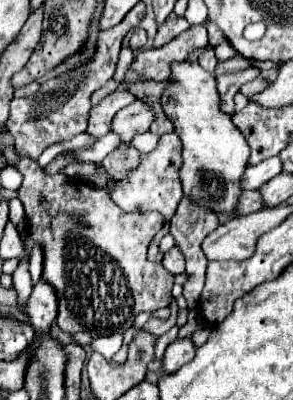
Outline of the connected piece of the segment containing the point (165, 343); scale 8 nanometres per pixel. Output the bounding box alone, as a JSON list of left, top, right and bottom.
[156,326,178,360]

